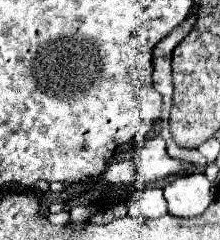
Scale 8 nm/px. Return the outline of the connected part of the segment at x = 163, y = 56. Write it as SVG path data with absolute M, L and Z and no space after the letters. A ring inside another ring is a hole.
M189 16L185 22L181 22L181 26L171 30L169 36L165 36L153 50L153 86L163 96L173 94L173 80L171 80L171 54L173 54L173 48L191 32L191 28L195 26L195 20L197 20L195 16Z

